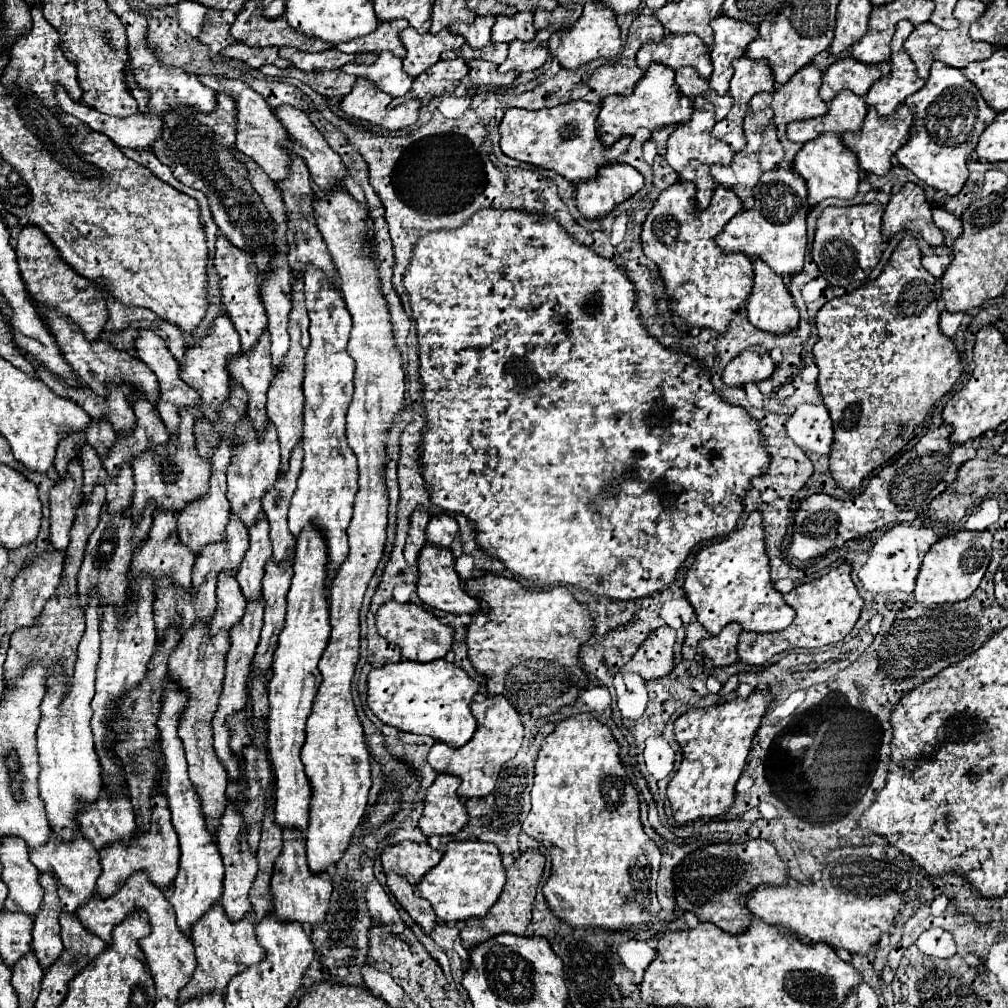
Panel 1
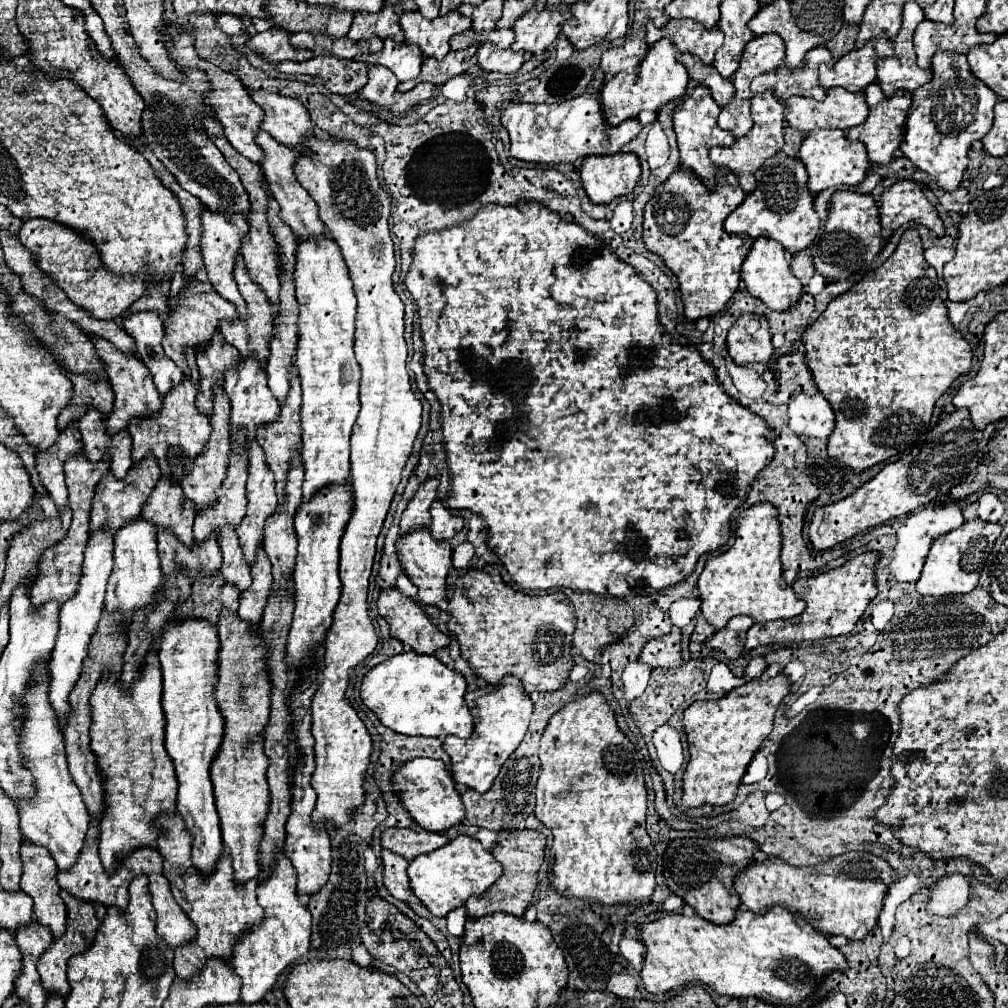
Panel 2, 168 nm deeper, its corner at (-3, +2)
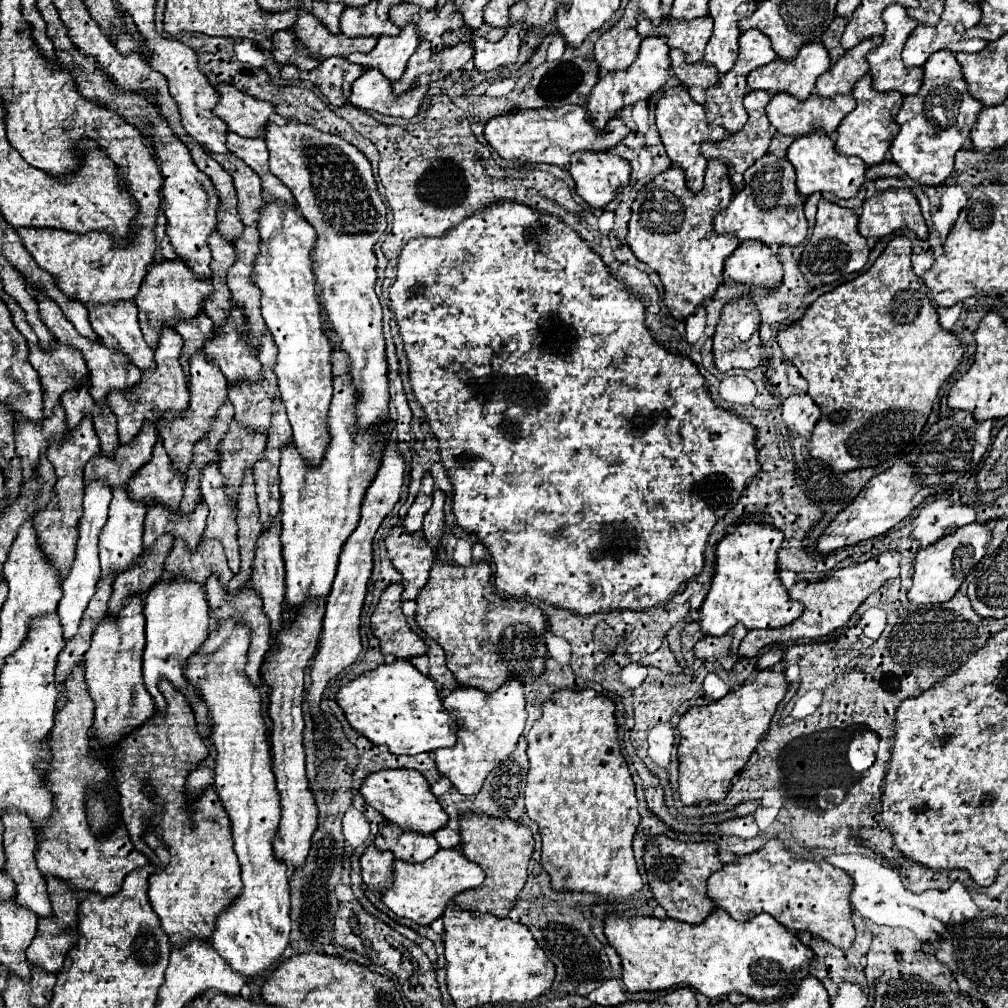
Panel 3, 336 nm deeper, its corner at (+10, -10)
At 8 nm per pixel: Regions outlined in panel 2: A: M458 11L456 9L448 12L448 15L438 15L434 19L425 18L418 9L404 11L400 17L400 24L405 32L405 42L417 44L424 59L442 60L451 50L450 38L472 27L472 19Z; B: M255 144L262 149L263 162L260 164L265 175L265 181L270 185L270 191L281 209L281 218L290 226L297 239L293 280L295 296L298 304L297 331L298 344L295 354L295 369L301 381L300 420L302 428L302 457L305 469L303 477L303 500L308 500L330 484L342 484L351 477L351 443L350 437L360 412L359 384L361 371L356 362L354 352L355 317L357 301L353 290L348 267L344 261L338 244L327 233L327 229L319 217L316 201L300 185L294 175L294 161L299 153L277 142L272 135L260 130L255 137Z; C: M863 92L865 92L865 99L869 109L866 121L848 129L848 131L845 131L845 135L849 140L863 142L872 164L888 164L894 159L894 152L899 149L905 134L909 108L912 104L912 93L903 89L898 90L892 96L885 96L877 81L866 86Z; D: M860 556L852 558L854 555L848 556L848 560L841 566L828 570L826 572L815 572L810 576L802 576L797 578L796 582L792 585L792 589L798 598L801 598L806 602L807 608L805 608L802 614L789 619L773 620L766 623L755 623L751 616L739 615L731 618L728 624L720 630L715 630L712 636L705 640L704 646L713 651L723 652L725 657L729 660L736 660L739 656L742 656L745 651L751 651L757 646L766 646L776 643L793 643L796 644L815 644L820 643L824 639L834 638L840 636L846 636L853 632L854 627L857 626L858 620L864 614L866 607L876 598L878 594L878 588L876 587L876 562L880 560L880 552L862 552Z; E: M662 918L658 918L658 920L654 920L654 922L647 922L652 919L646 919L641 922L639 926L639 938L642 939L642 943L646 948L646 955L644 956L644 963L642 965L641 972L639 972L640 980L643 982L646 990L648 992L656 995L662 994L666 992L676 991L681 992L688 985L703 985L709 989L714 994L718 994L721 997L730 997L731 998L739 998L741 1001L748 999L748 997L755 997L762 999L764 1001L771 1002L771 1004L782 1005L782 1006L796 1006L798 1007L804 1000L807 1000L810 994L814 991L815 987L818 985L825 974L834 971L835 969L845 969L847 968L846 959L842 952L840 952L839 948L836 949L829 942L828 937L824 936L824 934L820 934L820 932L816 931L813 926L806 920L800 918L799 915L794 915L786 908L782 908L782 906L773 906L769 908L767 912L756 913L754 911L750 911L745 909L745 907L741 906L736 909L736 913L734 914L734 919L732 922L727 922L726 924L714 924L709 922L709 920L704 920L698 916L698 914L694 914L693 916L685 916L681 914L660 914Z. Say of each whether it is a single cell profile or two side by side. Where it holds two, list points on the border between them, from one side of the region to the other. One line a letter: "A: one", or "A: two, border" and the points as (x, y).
A: one
B: two, border (326, 233), (311, 235), (297, 239)
C: one
D: two, border (755, 623), (746, 632), (745, 650)
E: one

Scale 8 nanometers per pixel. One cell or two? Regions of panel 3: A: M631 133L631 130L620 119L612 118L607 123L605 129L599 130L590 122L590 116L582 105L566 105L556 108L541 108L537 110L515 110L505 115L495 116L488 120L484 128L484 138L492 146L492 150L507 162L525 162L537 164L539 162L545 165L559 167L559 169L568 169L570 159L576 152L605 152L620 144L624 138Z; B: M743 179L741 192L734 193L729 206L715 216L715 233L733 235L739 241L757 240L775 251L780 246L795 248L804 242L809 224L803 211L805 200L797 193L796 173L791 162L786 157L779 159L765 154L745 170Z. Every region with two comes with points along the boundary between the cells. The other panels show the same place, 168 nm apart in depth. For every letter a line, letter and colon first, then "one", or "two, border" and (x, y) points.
A: one
B: one

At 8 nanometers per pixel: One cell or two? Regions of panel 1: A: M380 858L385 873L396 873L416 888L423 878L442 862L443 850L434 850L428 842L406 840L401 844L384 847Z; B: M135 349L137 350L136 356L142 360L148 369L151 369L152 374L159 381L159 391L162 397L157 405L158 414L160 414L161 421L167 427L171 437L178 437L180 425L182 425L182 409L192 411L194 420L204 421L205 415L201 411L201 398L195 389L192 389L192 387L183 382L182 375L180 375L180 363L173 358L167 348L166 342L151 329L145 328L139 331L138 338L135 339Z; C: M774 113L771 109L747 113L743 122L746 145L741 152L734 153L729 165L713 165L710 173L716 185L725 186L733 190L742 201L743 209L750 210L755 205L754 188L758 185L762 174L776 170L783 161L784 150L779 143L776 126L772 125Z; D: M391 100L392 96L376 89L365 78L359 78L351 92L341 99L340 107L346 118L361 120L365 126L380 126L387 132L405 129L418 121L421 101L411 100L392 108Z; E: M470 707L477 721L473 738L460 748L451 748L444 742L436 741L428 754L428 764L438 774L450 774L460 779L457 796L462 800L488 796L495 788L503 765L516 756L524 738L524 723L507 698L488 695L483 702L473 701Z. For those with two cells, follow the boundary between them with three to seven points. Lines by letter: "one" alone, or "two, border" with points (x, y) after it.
A: one
B: one
C: one
D: one
E: one

